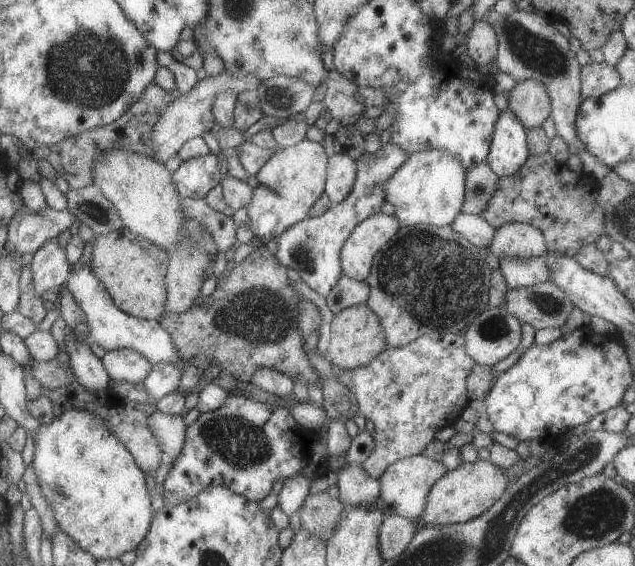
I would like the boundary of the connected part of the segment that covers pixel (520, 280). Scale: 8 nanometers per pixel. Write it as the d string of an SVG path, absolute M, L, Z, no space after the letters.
M543 256L533 258L505 257L499 260L499 270L509 289L530 287L549 279L543 259Z

